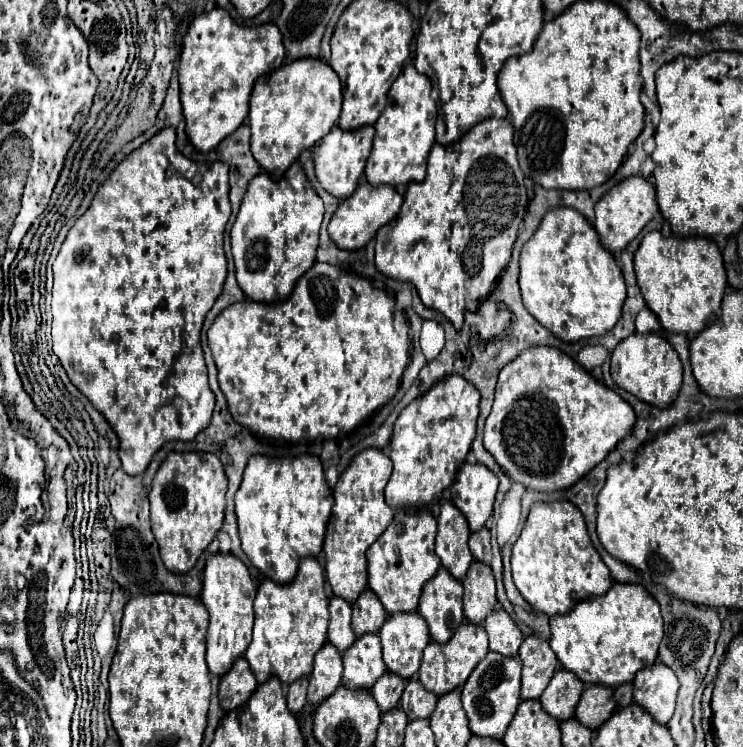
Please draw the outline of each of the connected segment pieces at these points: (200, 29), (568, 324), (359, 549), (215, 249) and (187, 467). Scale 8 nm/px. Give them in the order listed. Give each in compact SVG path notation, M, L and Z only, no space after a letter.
M214 8L190 22L188 32L182 38L178 80L186 134L196 150L210 152L244 122L256 78L276 70L282 64L282 58L282 36L270 22L254 28L242 28L232 22L224 8Z
M552 208L520 254L520 292L526 310L564 342L602 336L614 328L626 300L622 270L600 244L592 224L574 208Z
M368 448L352 458L334 486L334 508L326 526L322 552L326 558L326 580L330 582L332 592L348 602L354 602L360 592L368 588L366 550L394 518L392 508L384 500L384 488L390 474L392 460L382 450Z
M164 128L154 134L140 148L130 152L98 188L90 208L74 222L70 228L60 254L54 260L54 288L52 288L52 342L54 354L64 366L72 384L92 402L92 406L110 422L114 432L120 438L120 460L126 474L142 474L154 452L170 440L192 440L200 430L210 424L214 412L214 394L208 386L208 372L204 362L204 352L200 346L200 330L204 324L206 312L212 308L214 300L222 292L226 280L226 256L224 256L224 228L230 218L230 200L228 200L228 164L212 162L198 164L184 158L176 148L174 128Z
M170 452L164 458L150 488L150 518L160 556L170 572L192 570L198 556L214 540L224 520L226 486L222 462L212 452Z

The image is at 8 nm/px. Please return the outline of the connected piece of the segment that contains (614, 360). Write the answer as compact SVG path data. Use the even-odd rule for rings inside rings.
M632 334L622 340L610 356L610 372L616 386L634 394L638 400L658 408L670 406L682 386L682 364L676 350L658 334Z

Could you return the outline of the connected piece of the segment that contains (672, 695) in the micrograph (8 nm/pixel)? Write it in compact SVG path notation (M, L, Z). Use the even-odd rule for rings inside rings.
M656 662L652 668L644 668L636 674L634 678L634 702L644 706L660 724L668 724L668 720L674 714L674 706L676 706L676 694L678 694L678 678L672 672L672 668Z

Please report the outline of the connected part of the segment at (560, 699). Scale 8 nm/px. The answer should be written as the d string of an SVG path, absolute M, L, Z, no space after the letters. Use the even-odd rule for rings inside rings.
M558 670L552 676L544 694L540 696L540 704L554 720L564 722L574 716L582 692L584 692L584 682L576 674Z

